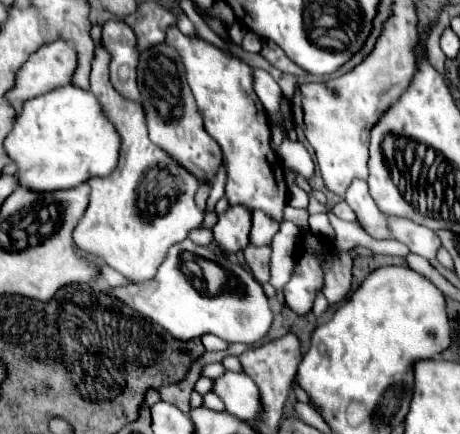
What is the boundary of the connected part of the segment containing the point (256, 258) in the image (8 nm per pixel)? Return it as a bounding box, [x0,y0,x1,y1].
[245,244,271,284]

